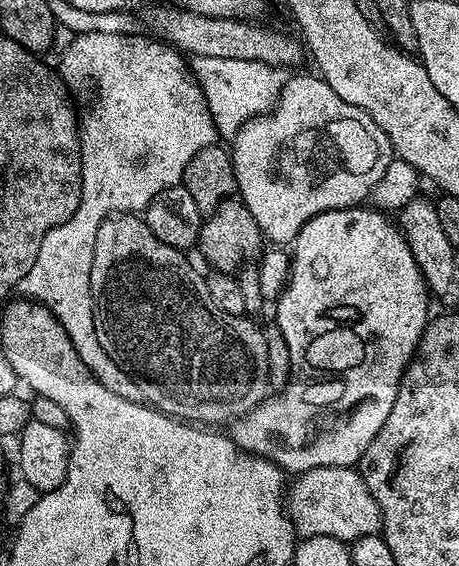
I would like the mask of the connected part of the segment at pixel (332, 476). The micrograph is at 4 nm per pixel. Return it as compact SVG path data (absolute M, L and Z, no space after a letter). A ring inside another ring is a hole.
M316 467L307 473L297 474L289 482L288 492L284 497L284 504L289 512L290 521L294 524L294 532L299 538L328 535L332 539L340 539L347 543L359 541L373 533L378 533L382 527L382 512L372 499L372 491L364 483L361 472L354 467Z

